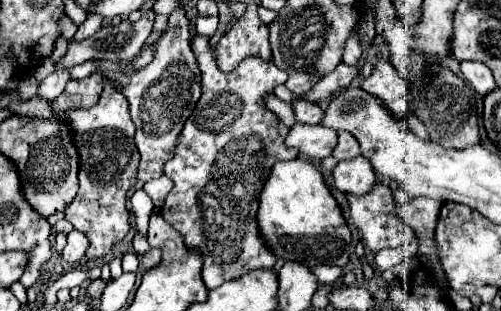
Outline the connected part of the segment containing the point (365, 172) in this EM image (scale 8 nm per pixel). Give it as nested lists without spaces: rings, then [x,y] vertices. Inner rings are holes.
[[[357,156],[339,162],[337,168],[333,170],[333,180],[335,180],[335,188],[339,188],[343,194],[363,196],[371,192],[371,188],[377,182],[377,176],[371,162],[367,162],[367,158],[363,156]]]

